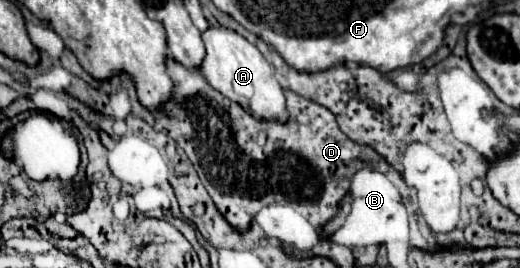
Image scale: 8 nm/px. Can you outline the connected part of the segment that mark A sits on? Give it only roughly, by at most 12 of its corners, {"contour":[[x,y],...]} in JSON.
{"contour":[[211,24],[199,70],[259,118],[287,120],[273,66],[235,30]]}

